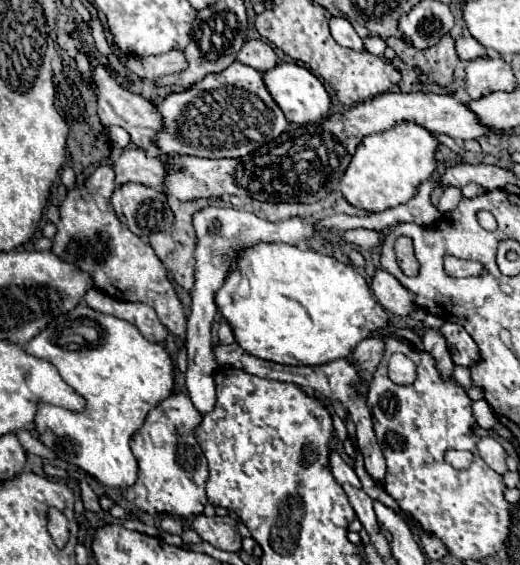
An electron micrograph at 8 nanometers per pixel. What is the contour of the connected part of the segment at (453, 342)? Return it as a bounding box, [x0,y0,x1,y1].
[438,323,478,367]

